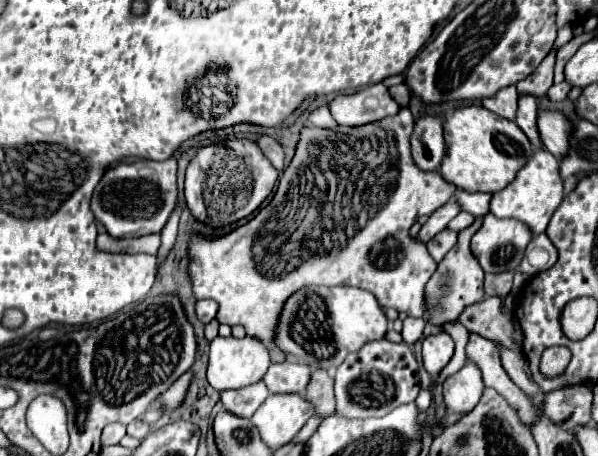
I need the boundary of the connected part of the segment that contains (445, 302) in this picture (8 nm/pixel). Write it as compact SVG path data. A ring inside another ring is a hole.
M476 217L474 225L460 231L456 247L450 249L450 257L444 257L444 263L438 263L438 269L426 283L426 289L424 289L426 321L436 327L444 327L446 323L458 321L458 317L468 305L480 303L484 299L484 271L480 269L480 263L470 251L470 237L474 235L476 227L480 227L480 221L482 217Z

